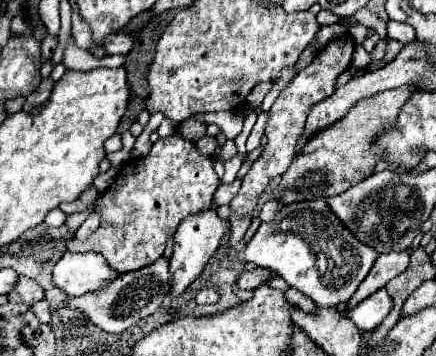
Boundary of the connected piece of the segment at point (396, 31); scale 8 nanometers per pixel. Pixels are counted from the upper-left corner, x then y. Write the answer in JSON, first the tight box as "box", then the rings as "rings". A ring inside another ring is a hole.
{"box":[388,20,416,44],"rings":[[[390,20],[390,22],[388,22],[388,38],[400,40],[402,44],[408,44],[408,42],[412,42],[416,36],[414,36],[414,28],[412,28],[412,26]]]}

